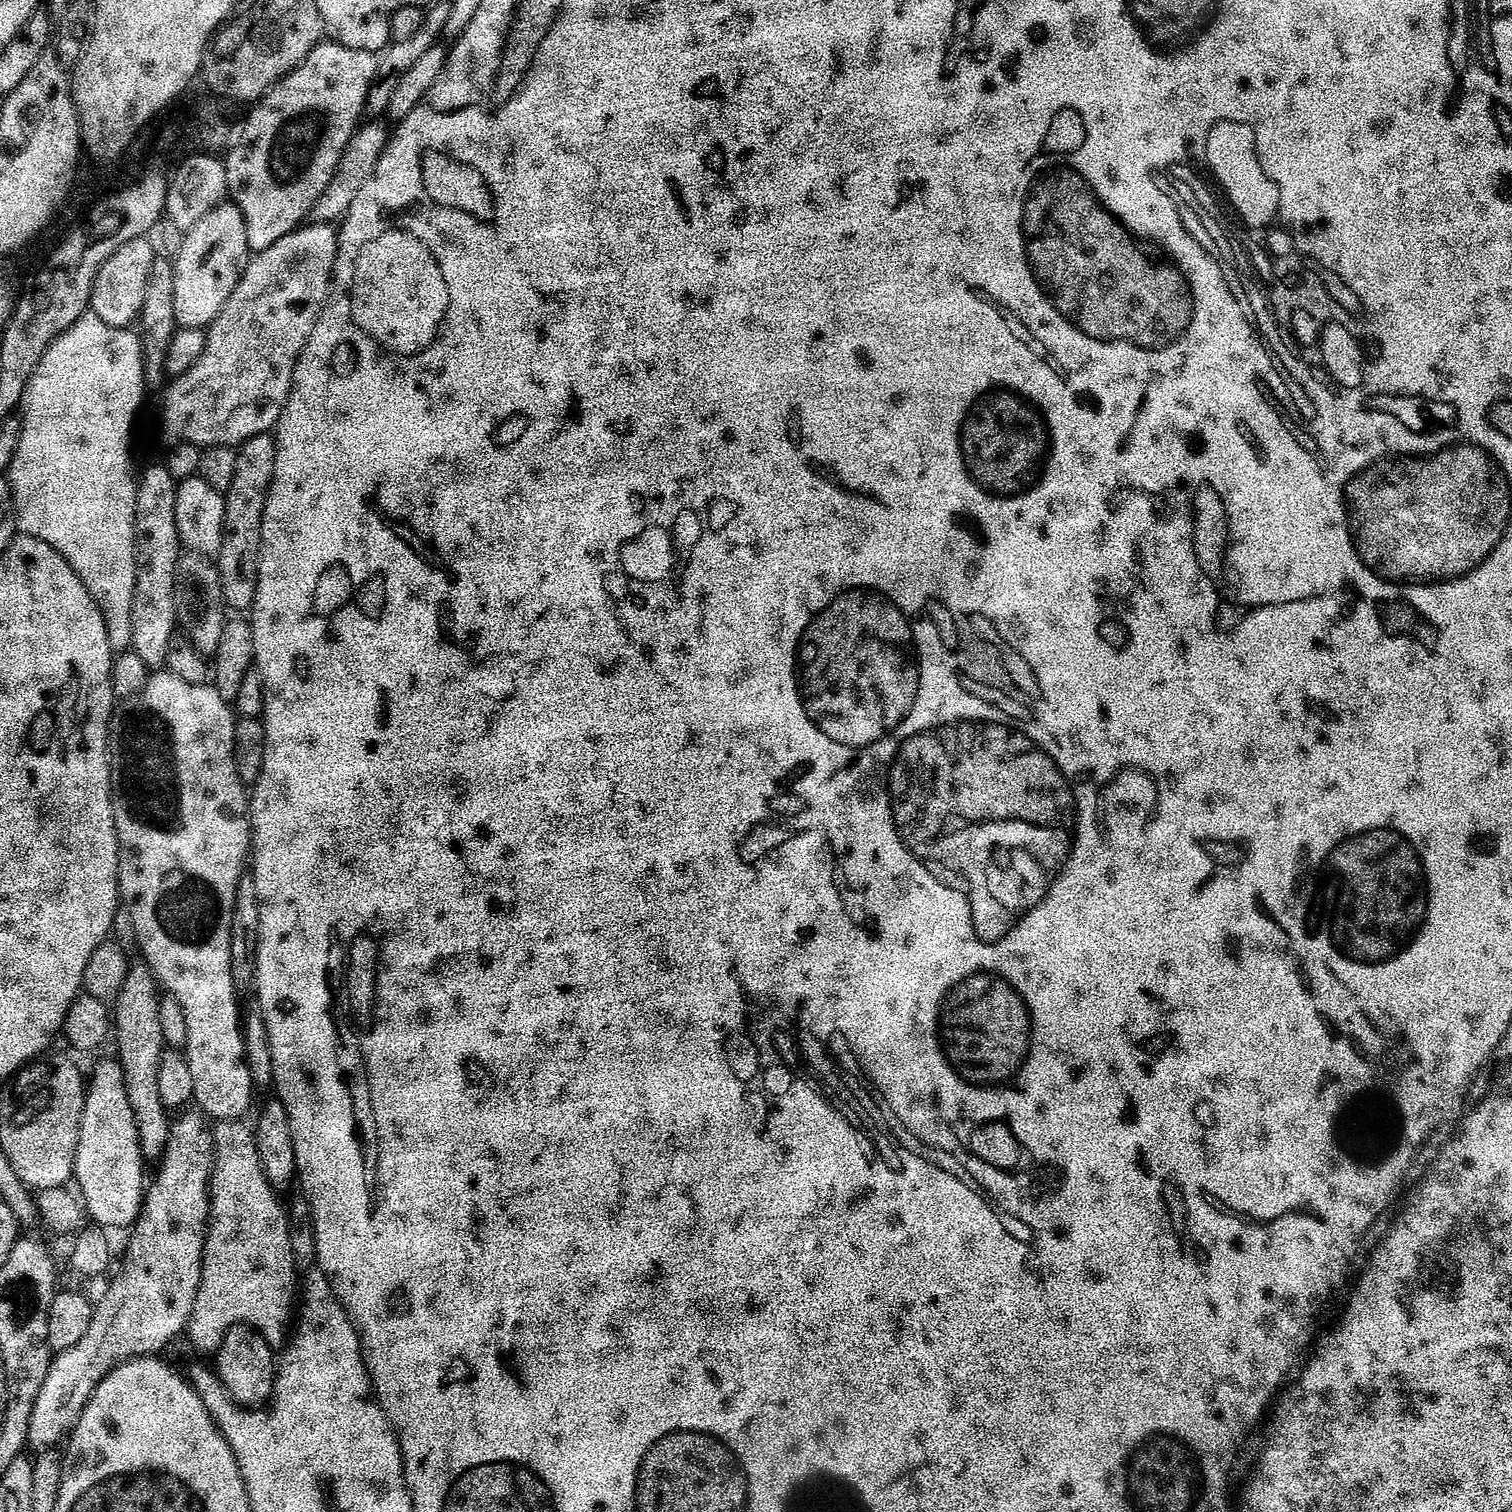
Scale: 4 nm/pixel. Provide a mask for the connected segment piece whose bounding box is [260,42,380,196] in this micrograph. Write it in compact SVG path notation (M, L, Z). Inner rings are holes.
M321 42L295 72L285 75L284 81L273 87L272 104L268 104L268 116L264 116L264 124L260 124L260 132L272 132L272 136L275 137L283 135L296 142L292 150L298 151L303 156L301 175L304 180L312 180L313 172L308 171L309 168L316 168L316 172L320 172L320 176L316 176L320 184L304 184L304 192L308 192L308 196L316 196L316 188L331 186L352 136L365 119L367 96L371 94L377 83L376 71L380 68L379 62L376 61L379 59L371 52L348 48L339 42L328 43Z

